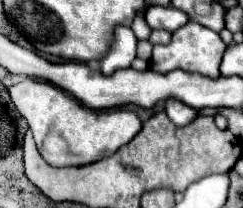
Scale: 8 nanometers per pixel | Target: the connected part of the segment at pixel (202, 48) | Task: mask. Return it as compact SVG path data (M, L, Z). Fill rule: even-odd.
M188 21L184 27L176 29L172 33L172 41L168 45L156 45L152 59L150 59L150 69L158 73L168 73L174 69L184 69L190 73L200 73L206 77L218 77L220 75L220 61L226 51L226 43L220 39L220 35L196 21Z

